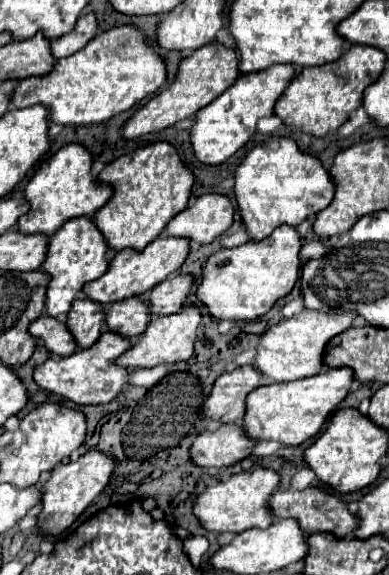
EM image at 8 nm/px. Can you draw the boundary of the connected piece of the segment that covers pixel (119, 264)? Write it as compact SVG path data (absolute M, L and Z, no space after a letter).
M160 235L142 253L138 253L134 249L118 251L110 259L110 269L106 269L106 273L102 277L86 283L82 287L82 291L86 293L88 299L98 301L102 305L122 301L122 299L128 299L128 297L136 297L136 295L144 295L154 285L158 285L158 281L164 281L170 273L180 269L180 265L184 263L184 259L188 255L188 243L190 241L186 241L186 239L174 239L174 237Z

